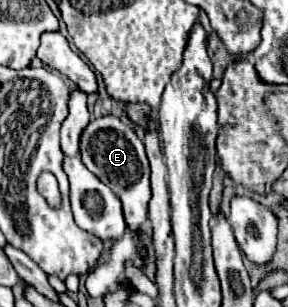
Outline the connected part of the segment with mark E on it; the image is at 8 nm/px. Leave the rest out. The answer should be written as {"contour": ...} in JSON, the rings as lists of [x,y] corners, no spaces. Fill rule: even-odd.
{"contour":[[[114,114],[92,118],[80,138],[80,158],[82,164],[120,198],[126,224],[132,230],[142,228],[150,200],[150,166],[144,142],[136,136],[136,132]]]}

